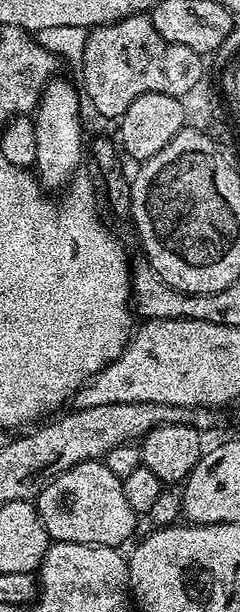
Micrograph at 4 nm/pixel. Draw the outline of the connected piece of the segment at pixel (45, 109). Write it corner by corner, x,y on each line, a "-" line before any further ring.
54,78
45,85
31,116
35,126
35,175
46,189
58,188
58,190
64,189
70,183
74,175
73,168
81,154
81,104
83,105
82,93
78,91
75,84
73,89
71,81
61,79

